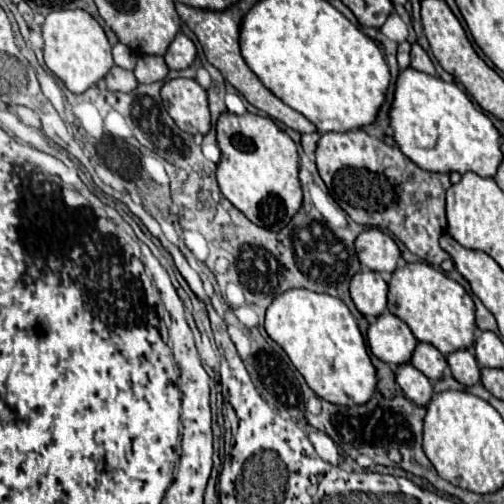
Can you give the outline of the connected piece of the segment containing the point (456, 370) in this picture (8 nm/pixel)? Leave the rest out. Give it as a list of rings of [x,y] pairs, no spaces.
[[[457,350],[447,356],[447,364],[457,382],[465,386],[475,386],[481,382],[481,368],[471,350]]]

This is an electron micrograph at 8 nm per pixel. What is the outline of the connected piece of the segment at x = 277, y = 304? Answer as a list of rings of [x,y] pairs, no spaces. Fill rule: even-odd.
[[[303,288],[287,290],[267,308],[265,330],[285,350],[319,398],[351,408],[365,404],[375,394],[377,370],[371,364],[365,338],[353,314],[339,298]]]

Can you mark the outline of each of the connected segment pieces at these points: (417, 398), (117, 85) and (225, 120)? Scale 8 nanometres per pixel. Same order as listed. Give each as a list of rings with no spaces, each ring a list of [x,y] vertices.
[[[403,364],[397,368],[397,384],[401,386],[401,390],[405,392],[405,396],[409,400],[413,400],[417,406],[427,406],[433,392],[433,384],[431,380],[421,374],[417,368],[413,368],[411,364]]]
[[[113,66],[109,70],[109,74],[105,76],[105,82],[107,82],[109,90],[117,90],[117,92],[131,92],[139,84],[133,72],[129,72],[125,68],[119,68],[119,66]]]
[[[223,112],[217,120],[217,144],[223,154],[217,164],[217,182],[225,198],[257,226],[269,230],[287,226],[303,202],[295,142],[271,118]]]

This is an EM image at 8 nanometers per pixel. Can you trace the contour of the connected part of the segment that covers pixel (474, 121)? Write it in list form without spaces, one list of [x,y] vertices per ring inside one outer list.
[[[413,68],[403,70],[397,78],[391,128],[395,130],[395,142],[403,154],[429,172],[465,174],[471,170],[483,178],[493,178],[503,162],[501,134],[487,114],[475,108],[457,84],[443,82],[437,76]]]

